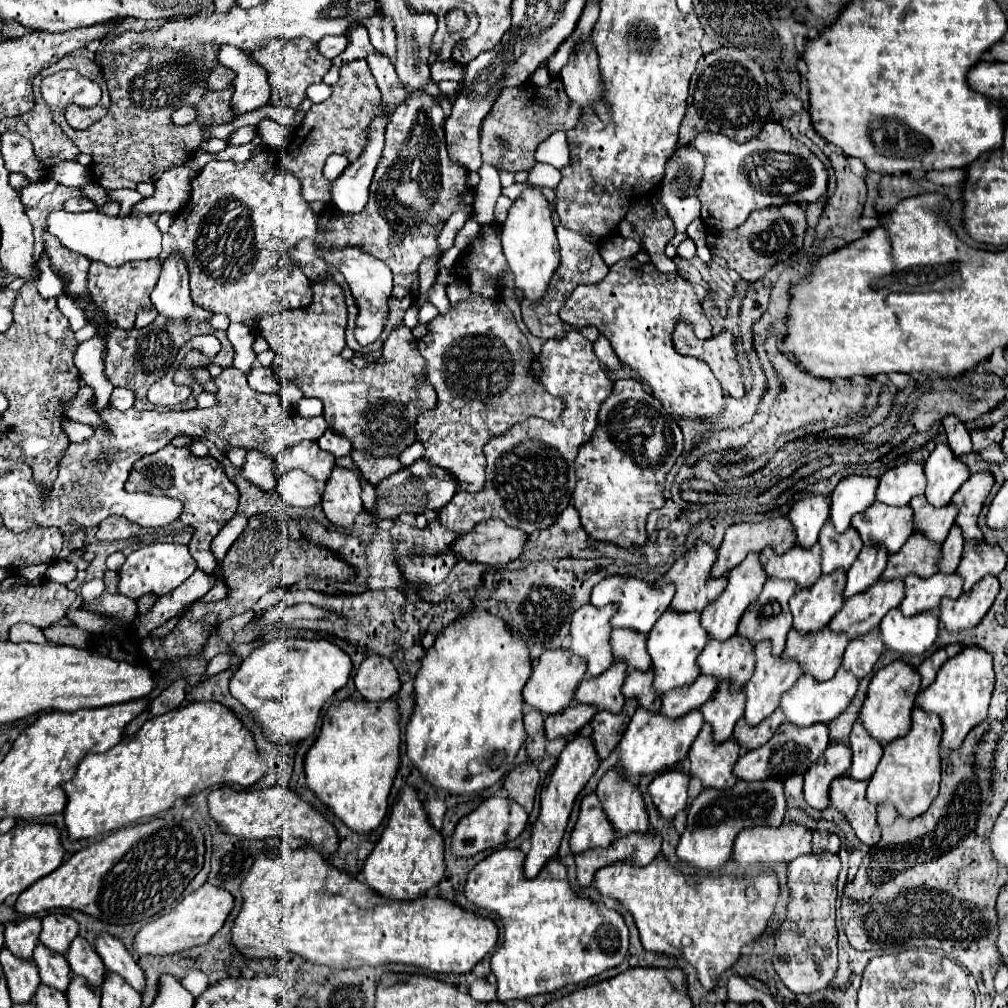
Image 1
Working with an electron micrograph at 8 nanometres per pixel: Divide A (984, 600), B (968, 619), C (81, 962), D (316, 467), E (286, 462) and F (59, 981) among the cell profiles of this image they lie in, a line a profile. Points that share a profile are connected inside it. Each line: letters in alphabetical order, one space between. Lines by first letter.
A B
C
D E
F

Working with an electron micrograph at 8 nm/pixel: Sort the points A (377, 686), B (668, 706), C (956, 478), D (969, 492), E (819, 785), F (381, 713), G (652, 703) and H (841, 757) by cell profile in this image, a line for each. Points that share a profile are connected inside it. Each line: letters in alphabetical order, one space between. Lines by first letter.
A
B
C
D
E H
F
G

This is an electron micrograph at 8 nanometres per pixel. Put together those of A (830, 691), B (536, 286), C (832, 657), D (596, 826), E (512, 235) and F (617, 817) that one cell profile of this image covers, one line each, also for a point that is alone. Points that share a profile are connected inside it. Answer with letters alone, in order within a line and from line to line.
A
B E
C
D
F

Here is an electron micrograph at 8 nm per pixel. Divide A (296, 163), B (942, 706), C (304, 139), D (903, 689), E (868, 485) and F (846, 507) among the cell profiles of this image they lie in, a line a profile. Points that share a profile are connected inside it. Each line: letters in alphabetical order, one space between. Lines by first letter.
A C
B
D
E F

